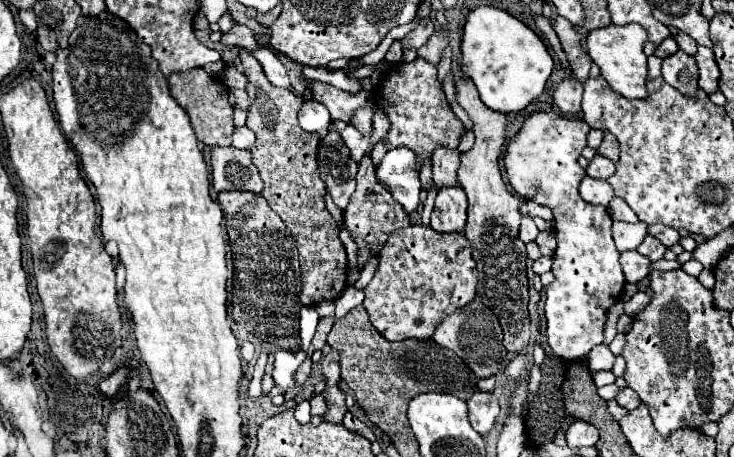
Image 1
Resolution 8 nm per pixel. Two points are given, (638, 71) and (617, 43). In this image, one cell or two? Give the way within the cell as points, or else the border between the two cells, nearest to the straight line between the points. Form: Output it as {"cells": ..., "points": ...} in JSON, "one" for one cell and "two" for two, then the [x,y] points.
{"cells":"one","points":[[631,69]]}

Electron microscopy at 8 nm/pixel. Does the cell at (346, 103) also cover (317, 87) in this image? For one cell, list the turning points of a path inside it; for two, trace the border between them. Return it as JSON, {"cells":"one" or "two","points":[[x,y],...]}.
{"cells":"one","points":[[334,95]]}

